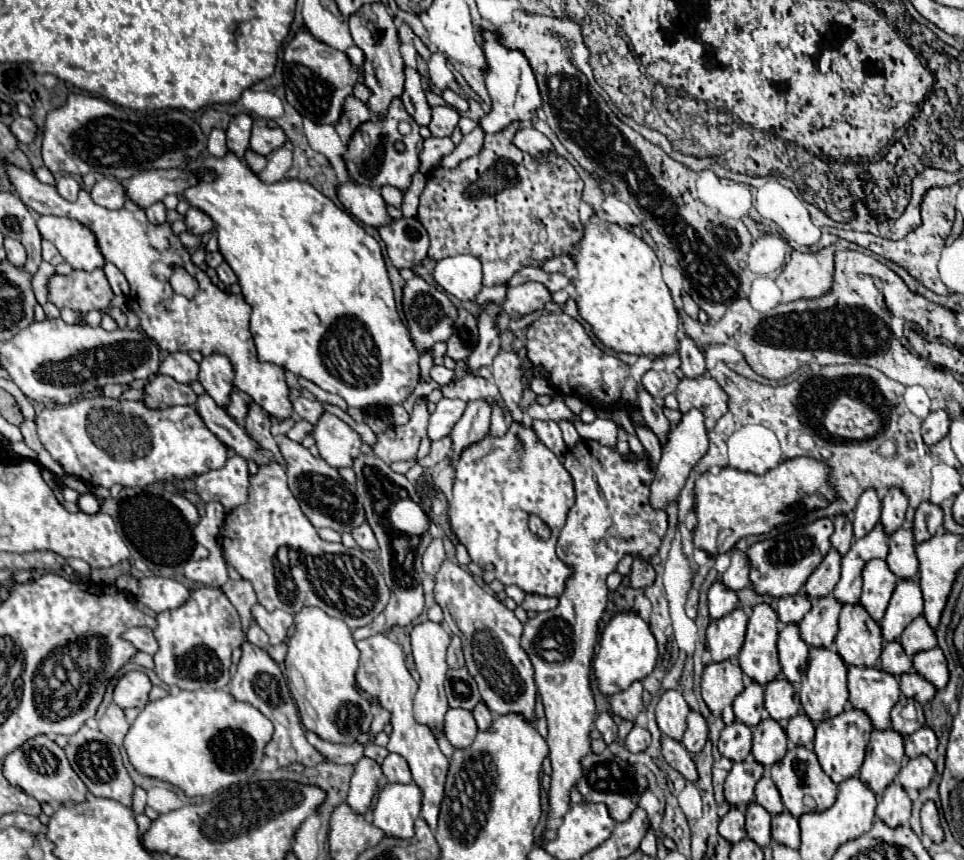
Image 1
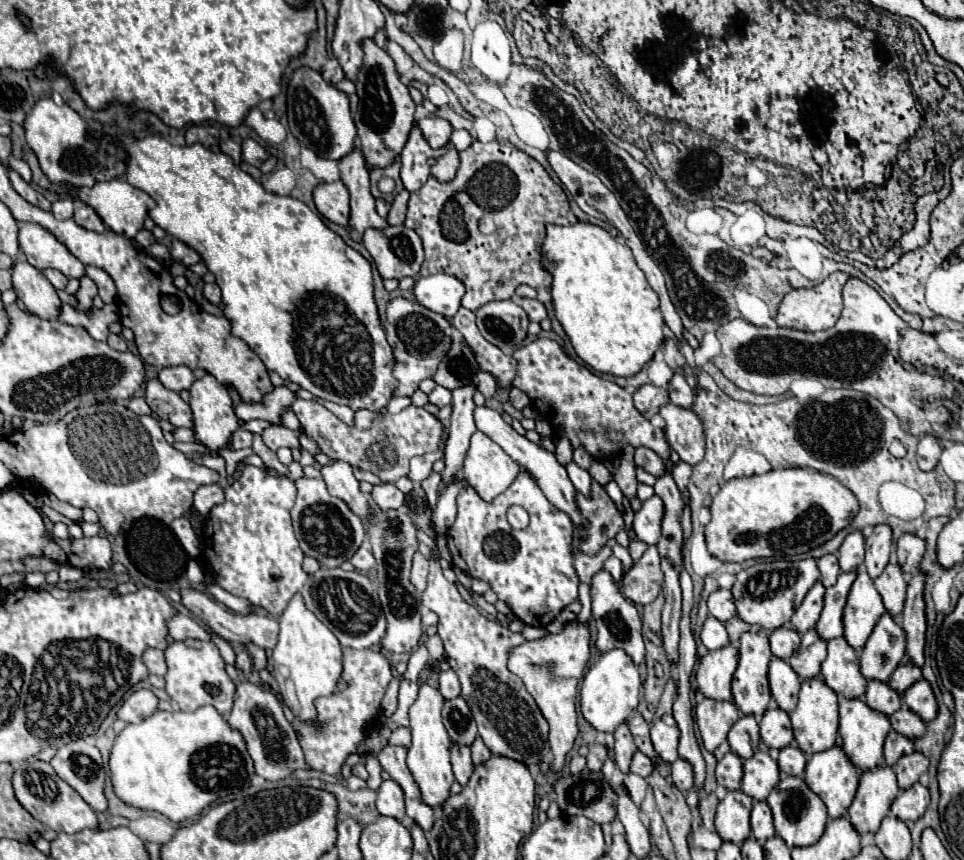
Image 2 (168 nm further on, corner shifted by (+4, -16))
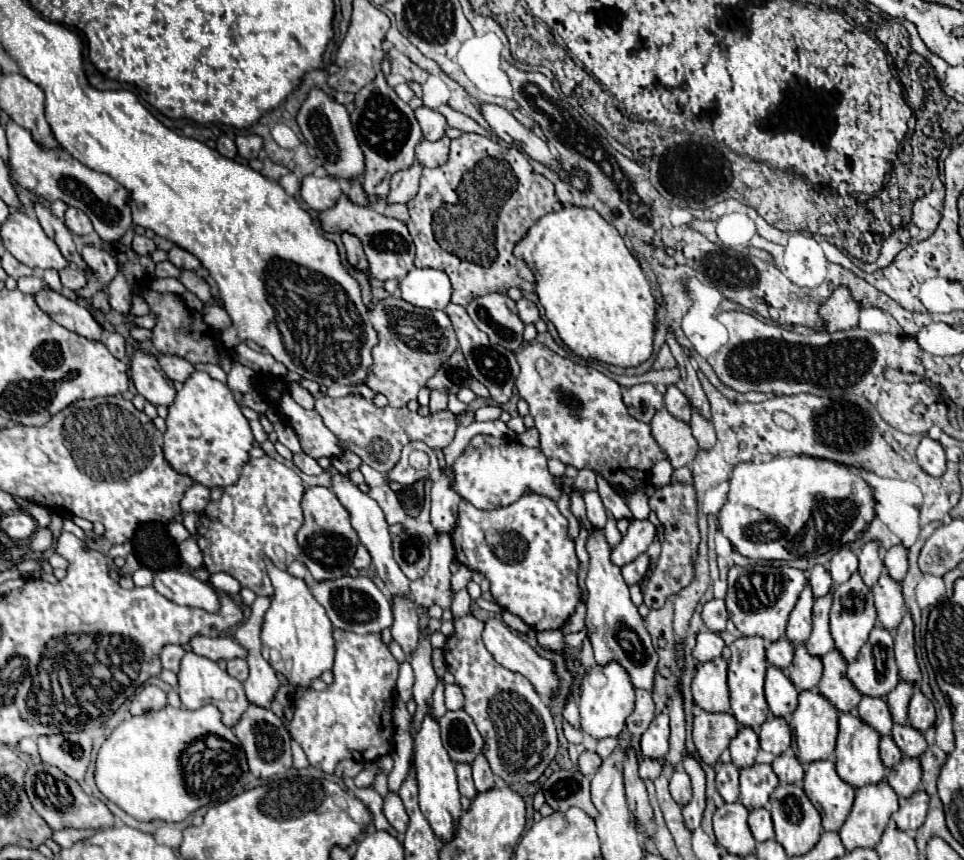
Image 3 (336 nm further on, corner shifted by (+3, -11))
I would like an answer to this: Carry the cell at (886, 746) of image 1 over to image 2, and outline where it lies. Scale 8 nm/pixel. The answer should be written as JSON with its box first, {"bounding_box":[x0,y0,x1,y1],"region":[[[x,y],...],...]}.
{"bounding_box":[849,766,899,834],"region":[[[891,766],[861,772],[857,794],[849,806],[849,820],[861,834],[873,834],[887,816],[891,802],[899,794]]]}

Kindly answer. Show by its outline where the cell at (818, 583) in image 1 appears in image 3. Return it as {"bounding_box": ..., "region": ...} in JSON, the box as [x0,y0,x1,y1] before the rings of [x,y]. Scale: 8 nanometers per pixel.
{"bounding_box":[786,587,814,645],"region":[[[804,587],[796,607],[790,613],[788,627],[786,627],[786,639],[794,645],[804,643],[812,631],[812,603],[814,603],[812,591],[810,587]]]}

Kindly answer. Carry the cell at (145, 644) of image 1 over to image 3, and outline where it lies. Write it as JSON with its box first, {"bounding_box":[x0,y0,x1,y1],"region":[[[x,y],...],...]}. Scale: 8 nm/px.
{"bounding_box":[162,645,184,673],"region":[[[166,645],[164,649],[162,649],[162,665],[164,665],[164,669],[170,669],[170,671],[174,671],[174,673],[178,673],[178,669],[180,669],[180,659],[184,657],[184,647],[180,647],[180,645]]]}

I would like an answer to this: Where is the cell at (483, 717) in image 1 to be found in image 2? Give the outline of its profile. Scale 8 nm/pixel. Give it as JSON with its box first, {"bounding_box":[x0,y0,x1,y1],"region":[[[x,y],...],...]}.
{"bounding_box":[471,736,491,764],"region":[[[479,736],[475,738],[475,742],[471,744],[471,752],[473,752],[473,762],[477,764],[477,762],[483,762],[483,760],[487,760],[489,756],[491,756],[491,750],[483,744],[483,740],[479,740]]]}

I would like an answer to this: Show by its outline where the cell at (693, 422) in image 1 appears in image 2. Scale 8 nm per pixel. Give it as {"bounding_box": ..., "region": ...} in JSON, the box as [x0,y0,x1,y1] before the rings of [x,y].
{"bounding_box":[633,496,663,544],"region":[[[651,496],[643,502],[641,510],[635,514],[633,526],[639,540],[647,544],[657,544],[661,536],[661,522],[663,522],[663,500],[659,496]]]}

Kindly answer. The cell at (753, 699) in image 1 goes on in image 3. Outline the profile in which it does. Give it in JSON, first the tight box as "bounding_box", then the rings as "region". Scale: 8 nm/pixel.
{"bounding_box":[730,727,760,769],"region":[[[742,727],[738,731],[738,735],[732,739],[730,743],[730,755],[732,755],[732,763],[738,769],[746,769],[754,765],[754,757],[758,753],[760,745],[758,745],[758,735],[750,729],[750,727]]]}

